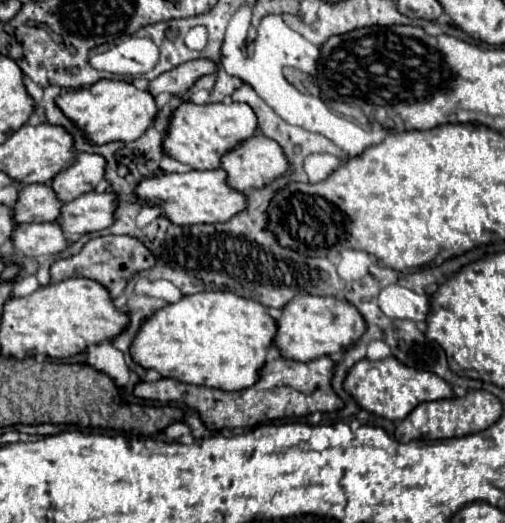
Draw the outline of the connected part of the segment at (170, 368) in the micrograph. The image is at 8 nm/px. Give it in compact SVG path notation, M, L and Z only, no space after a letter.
M210 291L186 295L176 303L166 305L156 311L140 329L132 343L132 357L146 369L156 369L162 377L172 377L192 385L206 385L222 391L240 391L258 381L262 365L266 365L268 349L274 345L278 325L276 319L268 315L266 307L258 301L238 297L230 291Z

